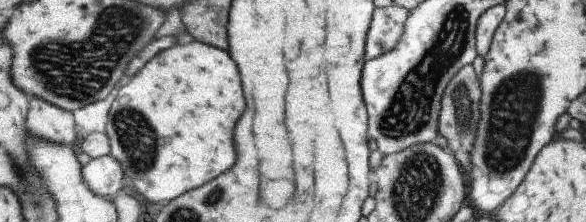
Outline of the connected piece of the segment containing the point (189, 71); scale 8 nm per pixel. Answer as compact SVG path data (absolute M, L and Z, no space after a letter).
M186 38L149 59L115 93L110 103L104 133L108 139L109 156L117 161L127 183L126 189L149 204L165 205L189 189L195 189L235 163L233 125L245 109L239 71L231 57L215 47Z

